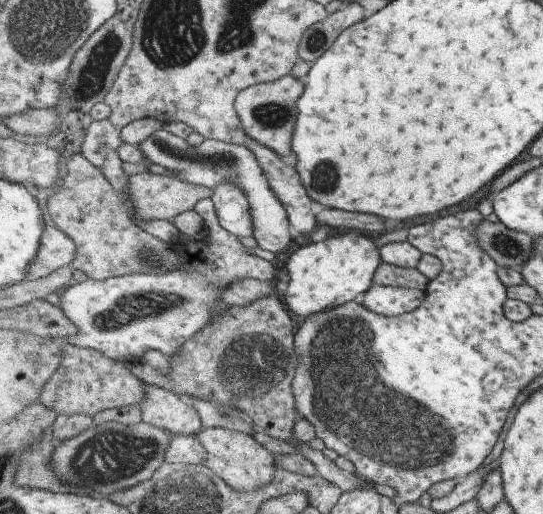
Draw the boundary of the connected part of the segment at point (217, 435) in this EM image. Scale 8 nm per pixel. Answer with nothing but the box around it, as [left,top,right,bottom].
[195,426,275,490]

